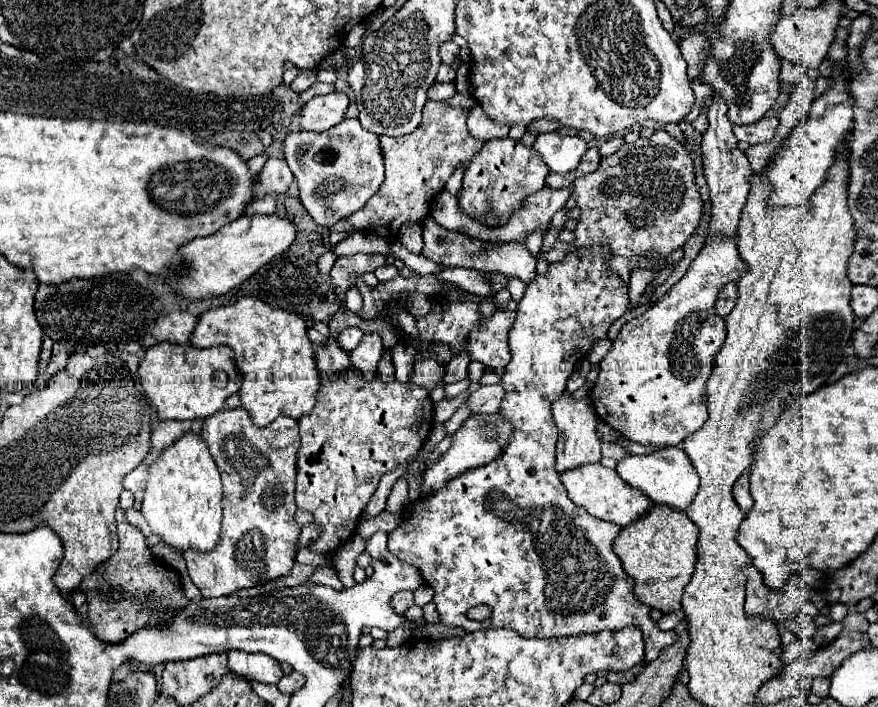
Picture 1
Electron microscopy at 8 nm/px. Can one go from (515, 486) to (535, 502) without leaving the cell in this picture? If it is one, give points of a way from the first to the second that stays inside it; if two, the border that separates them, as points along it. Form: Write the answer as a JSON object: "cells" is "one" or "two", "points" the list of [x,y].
{"cells":"one","points":[[524,491]]}

